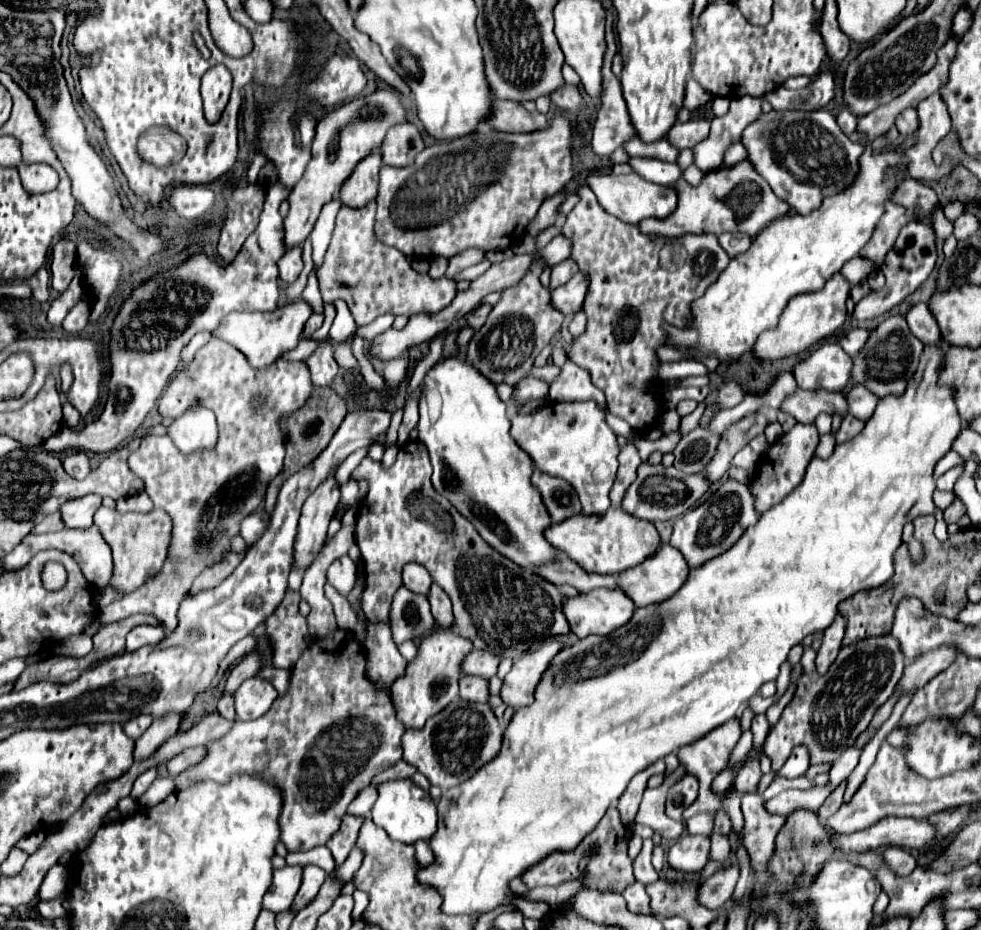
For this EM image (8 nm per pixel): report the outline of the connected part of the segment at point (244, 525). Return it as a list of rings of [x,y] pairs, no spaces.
[[[262,513],[248,515],[248,517],[240,523],[240,535],[242,535],[242,539],[244,539],[246,543],[250,543],[250,545],[254,545],[254,543],[260,539],[260,535],[264,533],[264,529],[266,529],[266,523],[264,523],[264,519],[262,519]]]

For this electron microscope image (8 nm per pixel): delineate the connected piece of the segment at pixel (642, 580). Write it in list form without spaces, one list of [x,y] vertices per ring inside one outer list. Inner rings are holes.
[[[660,545],[656,553],[650,555],[644,563],[620,573],[616,583],[634,601],[636,607],[644,607],[672,597],[672,593],[676,593],[676,589],[680,589],[684,583],[684,577],[688,577],[688,565],[684,565],[684,557],[672,545]]]

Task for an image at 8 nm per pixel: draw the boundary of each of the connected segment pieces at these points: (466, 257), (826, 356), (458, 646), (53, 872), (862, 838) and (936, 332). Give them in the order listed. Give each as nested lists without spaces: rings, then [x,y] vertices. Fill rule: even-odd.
[[[464,249],[462,253],[456,253],[456,255],[448,261],[448,271],[446,271],[446,275],[452,277],[452,275],[456,275],[458,271],[462,271],[462,269],[466,269],[466,267],[470,267],[470,265],[482,263],[484,259],[486,259],[486,251],[482,251],[482,249]]]
[[[824,343],[812,355],[798,361],[792,375],[802,389],[840,391],[850,379],[850,365],[850,355],[838,343]]]
[[[436,627],[428,637],[420,641],[416,659],[408,663],[404,675],[400,675],[390,687],[396,713],[406,727],[420,729],[428,717],[436,715],[458,697],[462,663],[466,655],[472,651],[472,647],[472,641],[456,633],[452,627]]]
[[[62,865],[50,867],[39,888],[38,896],[40,899],[52,899],[60,893],[64,893],[68,887],[68,871]]]
[[[886,817],[872,825],[872,829],[864,829],[860,833],[838,835],[834,847],[842,847],[844,851],[872,851],[882,845],[898,845],[920,849],[928,841],[932,841],[934,831],[926,821],[916,821],[908,817]]]
[[[918,303],[914,305],[908,315],[906,315],[908,327],[912,331],[914,337],[918,337],[924,345],[936,345],[942,337],[940,337],[940,329],[936,325],[936,319],[932,317],[930,309],[926,303]]]

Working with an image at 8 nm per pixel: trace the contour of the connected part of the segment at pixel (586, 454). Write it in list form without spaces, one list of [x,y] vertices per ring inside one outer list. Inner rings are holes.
[[[596,401],[548,403],[532,415],[512,417],[510,435],[544,473],[568,481],[582,503],[582,513],[604,513],[610,507],[610,487],[618,469],[616,433],[606,423],[606,409]]]

